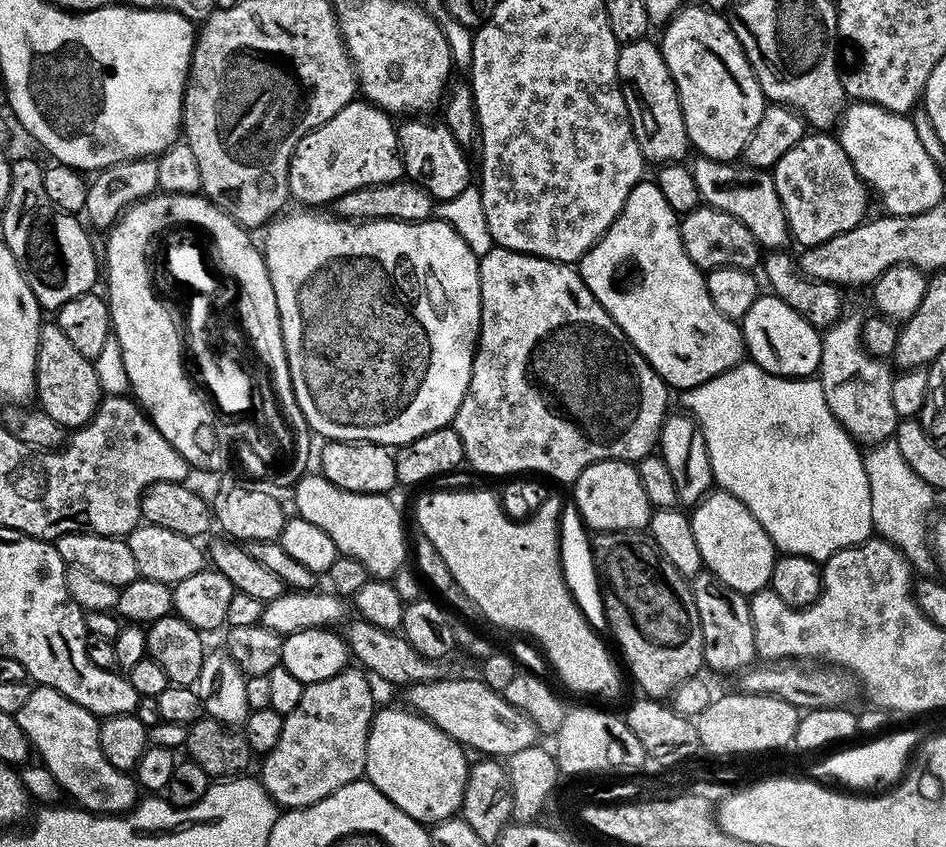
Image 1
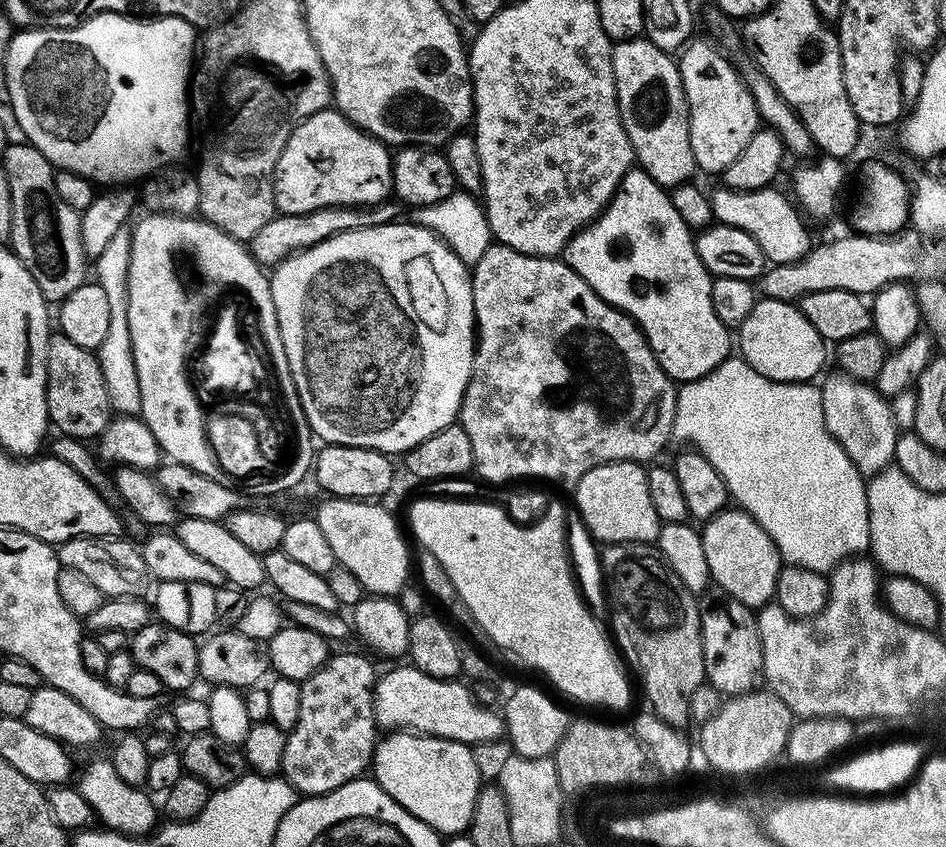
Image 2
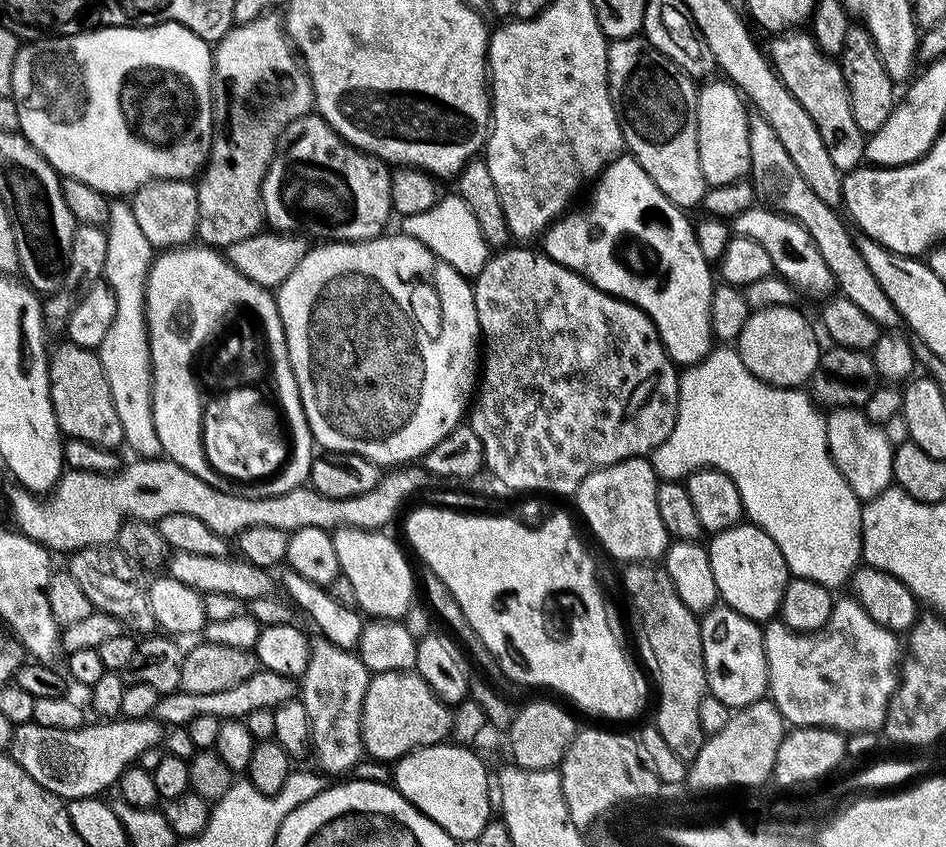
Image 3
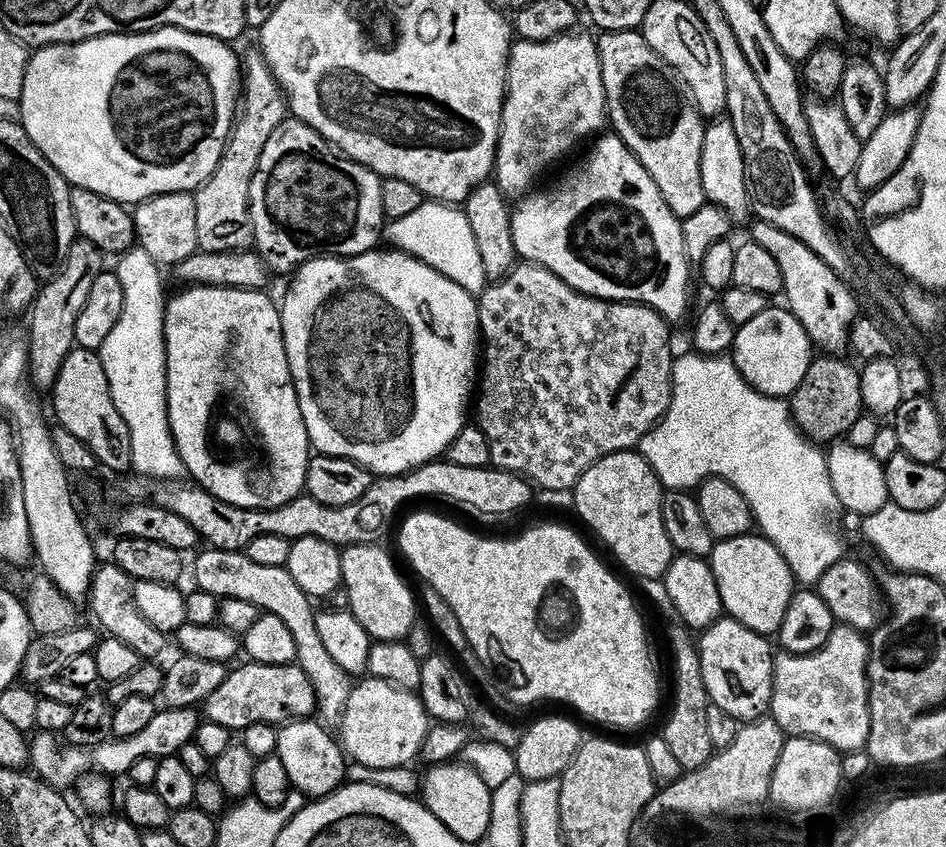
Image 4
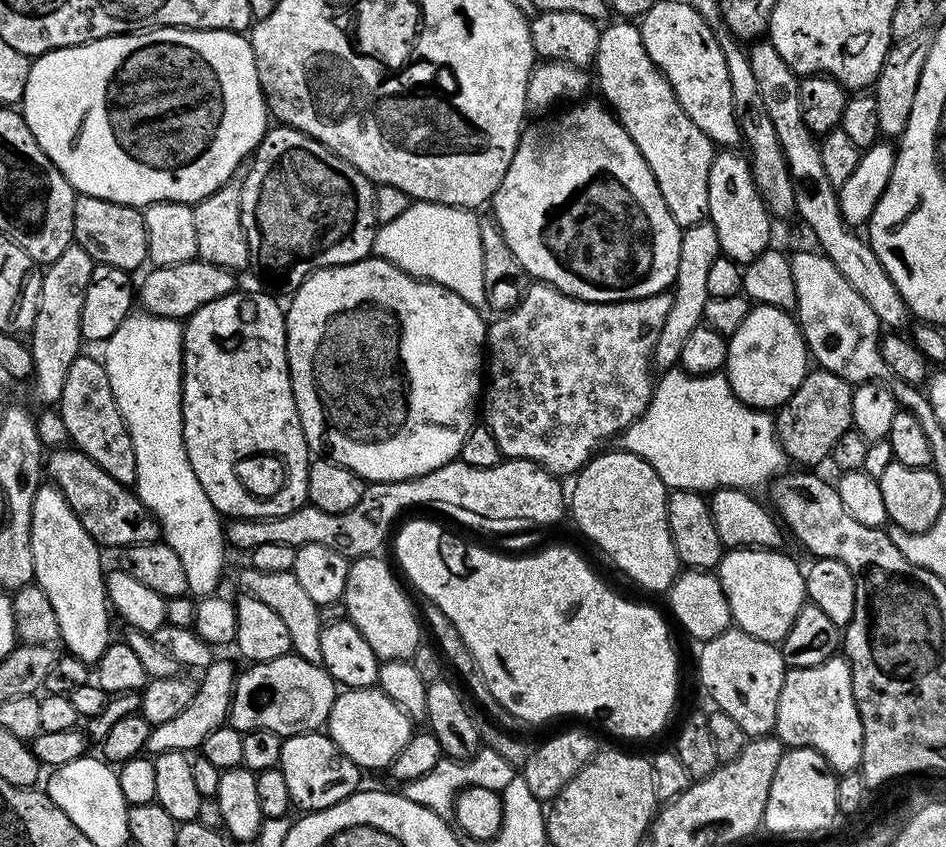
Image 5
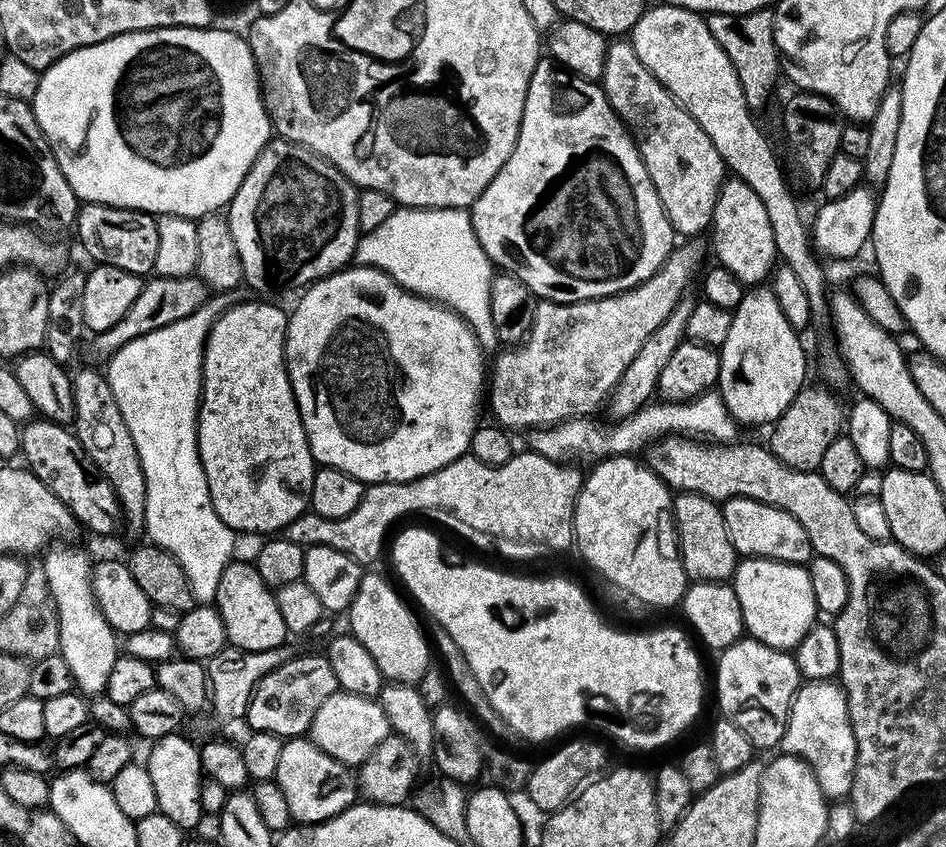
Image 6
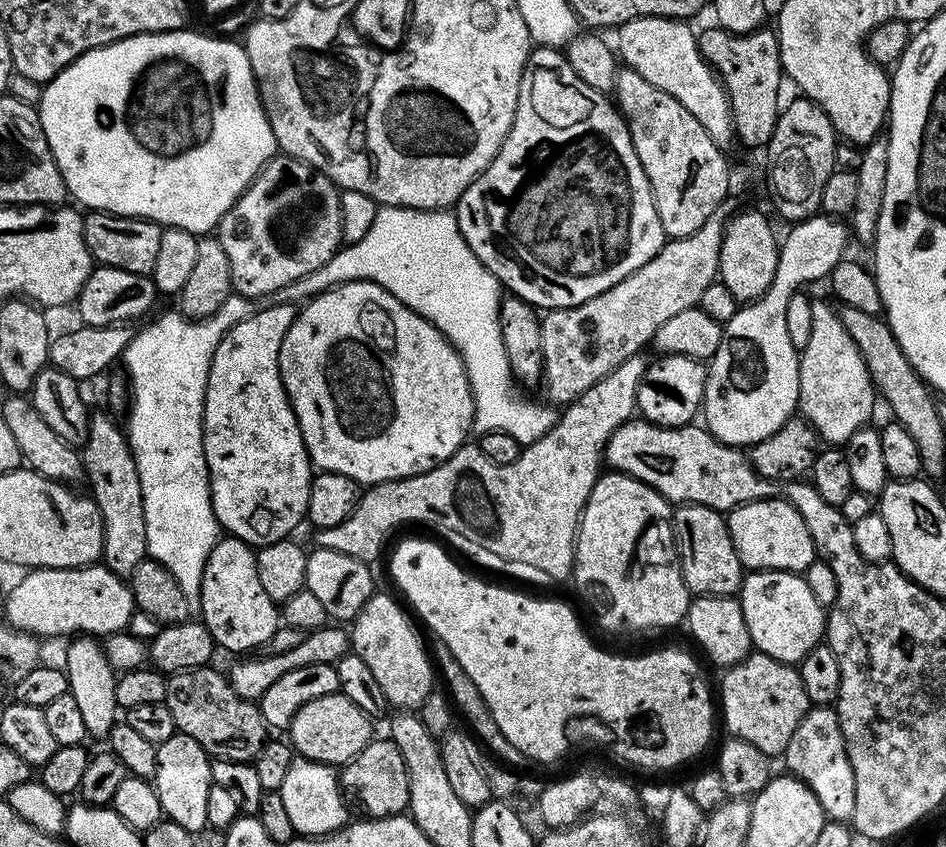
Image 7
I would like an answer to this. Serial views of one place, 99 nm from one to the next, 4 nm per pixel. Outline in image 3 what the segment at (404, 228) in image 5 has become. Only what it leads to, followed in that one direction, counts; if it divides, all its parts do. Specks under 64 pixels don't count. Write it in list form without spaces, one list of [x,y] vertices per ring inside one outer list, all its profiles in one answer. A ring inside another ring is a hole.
[[[455,194],[445,195],[430,210],[425,210],[423,214],[410,214],[403,217],[403,235],[414,238],[422,242],[438,258],[442,258],[458,274],[466,278],[474,278],[486,266],[490,255],[490,249],[486,238],[482,238],[482,230],[478,230],[478,222],[474,219],[474,214],[470,214],[466,202]]]

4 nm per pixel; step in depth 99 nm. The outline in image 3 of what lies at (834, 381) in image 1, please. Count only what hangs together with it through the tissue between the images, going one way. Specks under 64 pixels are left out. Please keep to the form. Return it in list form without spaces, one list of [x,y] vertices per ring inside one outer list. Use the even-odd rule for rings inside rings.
[[[834,408],[827,413],[828,449],[832,461],[838,466],[842,478],[854,490],[861,502],[874,499],[882,490],[893,487],[892,454],[893,444],[888,441],[883,427],[867,417],[864,410],[858,408]]]

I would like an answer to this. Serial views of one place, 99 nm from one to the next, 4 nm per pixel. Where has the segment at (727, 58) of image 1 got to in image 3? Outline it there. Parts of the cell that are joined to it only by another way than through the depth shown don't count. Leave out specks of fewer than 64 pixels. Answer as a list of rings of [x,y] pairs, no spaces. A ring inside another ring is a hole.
[[[716,79],[701,83],[696,94],[698,162],[706,182],[713,188],[743,180],[750,173],[749,105],[735,84]]]

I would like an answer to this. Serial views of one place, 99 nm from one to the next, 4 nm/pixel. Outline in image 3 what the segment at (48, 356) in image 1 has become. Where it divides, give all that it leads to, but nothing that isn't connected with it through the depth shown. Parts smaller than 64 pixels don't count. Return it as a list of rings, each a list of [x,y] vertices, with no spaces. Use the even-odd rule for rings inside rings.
[[[67,342],[53,347],[48,362],[48,385],[52,409],[65,437],[113,450],[124,444],[122,422],[118,422],[118,410],[114,410],[110,382],[106,382],[106,370],[102,370],[100,357],[93,349]]]

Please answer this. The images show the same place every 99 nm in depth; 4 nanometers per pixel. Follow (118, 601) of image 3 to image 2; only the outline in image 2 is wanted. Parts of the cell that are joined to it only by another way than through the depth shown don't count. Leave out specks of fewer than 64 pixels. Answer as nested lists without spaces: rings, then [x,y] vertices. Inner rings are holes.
[[[79,536],[70,538],[56,548],[56,557],[60,559],[61,568],[78,570],[98,590],[102,590],[105,598],[114,596],[138,596],[143,597],[144,591],[150,588],[150,577],[146,570],[146,562],[142,558],[140,548],[132,545],[133,541],[120,536]]]

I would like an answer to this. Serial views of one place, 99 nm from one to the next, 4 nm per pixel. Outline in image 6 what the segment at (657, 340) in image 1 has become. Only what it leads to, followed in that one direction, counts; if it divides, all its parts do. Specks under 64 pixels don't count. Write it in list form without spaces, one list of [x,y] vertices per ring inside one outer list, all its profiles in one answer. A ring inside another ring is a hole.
[[[541,58],[536,63],[534,74],[530,78],[530,86],[526,94],[526,106],[522,110],[522,122],[518,130],[518,138],[510,158],[494,174],[494,178],[482,190],[480,197],[470,206],[472,225],[470,231],[474,239],[480,243],[489,260],[501,272],[514,274],[532,291],[533,297],[540,300],[552,300],[556,304],[577,304],[583,300],[601,300],[603,296],[616,296],[619,292],[630,290],[646,278],[650,278],[666,262],[674,247],[674,233],[664,213],[662,202],[650,182],[646,166],[642,162],[636,141],[628,131],[618,113],[610,106],[603,87],[591,80],[583,80],[574,72],[569,72],[551,58]]]

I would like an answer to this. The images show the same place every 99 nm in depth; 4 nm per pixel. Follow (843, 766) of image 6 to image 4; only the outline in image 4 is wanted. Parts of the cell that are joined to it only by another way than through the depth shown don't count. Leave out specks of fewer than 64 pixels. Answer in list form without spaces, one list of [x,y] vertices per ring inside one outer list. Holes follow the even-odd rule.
[[[837,623],[830,638],[810,654],[775,653],[770,715],[788,736],[809,736],[845,754],[863,749],[870,734],[868,642],[865,633]]]

